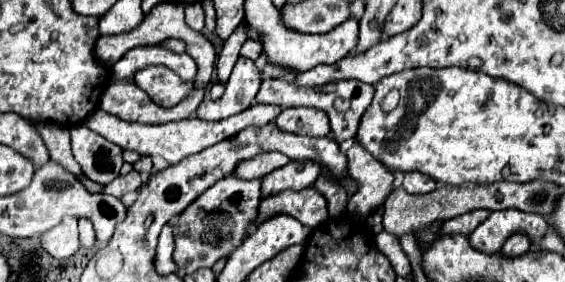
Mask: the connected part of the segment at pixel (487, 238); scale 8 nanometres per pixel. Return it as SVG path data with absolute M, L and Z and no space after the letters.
M504 210L504 212L492 212L472 234L470 234L470 244L474 250L484 252L484 254L498 254L500 248L504 246L506 238L516 234L516 232L526 232L530 236L532 244L538 244L544 234L546 234L546 220L540 218L540 214L520 214L518 210Z

